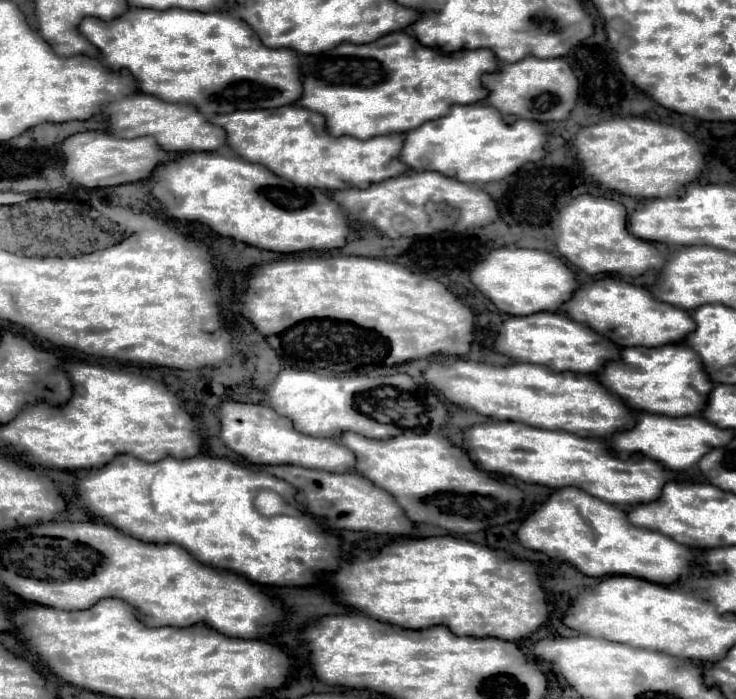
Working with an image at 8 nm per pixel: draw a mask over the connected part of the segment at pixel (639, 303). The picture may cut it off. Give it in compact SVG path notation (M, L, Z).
M600 279L592 285L580 287L574 297L564 305L564 313L578 323L594 327L610 335L620 347L660 347L668 343L682 343L690 331L694 331L694 319L680 307L658 301L648 287L638 287L618 279Z

